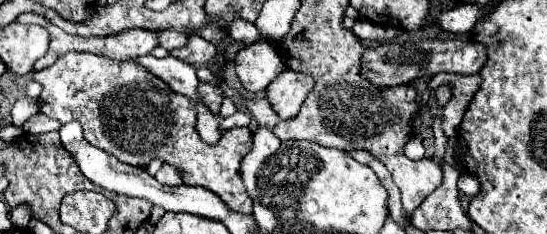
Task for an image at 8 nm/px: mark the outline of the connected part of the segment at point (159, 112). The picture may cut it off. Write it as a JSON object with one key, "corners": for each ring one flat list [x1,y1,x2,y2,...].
{"corners":[[66,52,58,58,52,66,34,72,34,80,44,86,44,92,40,94,40,112,44,112,50,118,60,120,62,124,78,120,84,128,84,138,94,144,96,148,116,156,120,162,132,164,132,166,146,166,150,160,158,158,162,162,174,164,182,170,184,184,190,186,202,186,210,192,214,192,222,202,240,214,252,214,252,200,248,198,242,178,240,178,240,160,250,152,252,148,252,132,250,128,232,128,224,132,222,140,216,146,204,144,200,136,196,134,196,104,182,96,174,94,160,78,150,74,146,68,138,66,136,62,118,62,110,58,102,58,96,54,84,54,84,52]]}

